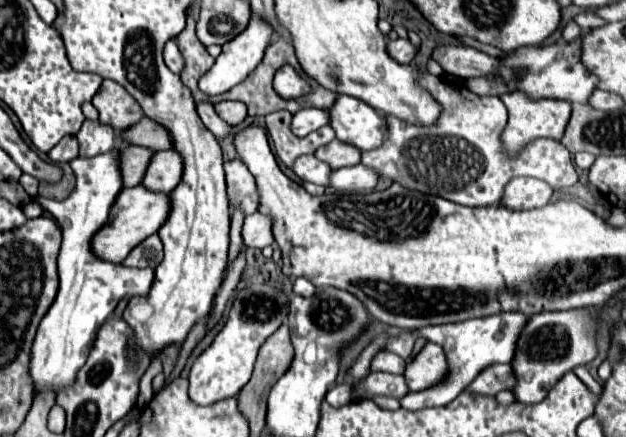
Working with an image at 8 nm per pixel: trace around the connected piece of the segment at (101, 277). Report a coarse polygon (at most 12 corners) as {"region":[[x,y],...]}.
{"region":[[118,150],[74,158],[76,188],[32,198],[58,220],[60,290],[32,344],[38,392],[74,382],[152,268],[90,252],[122,190]]}

